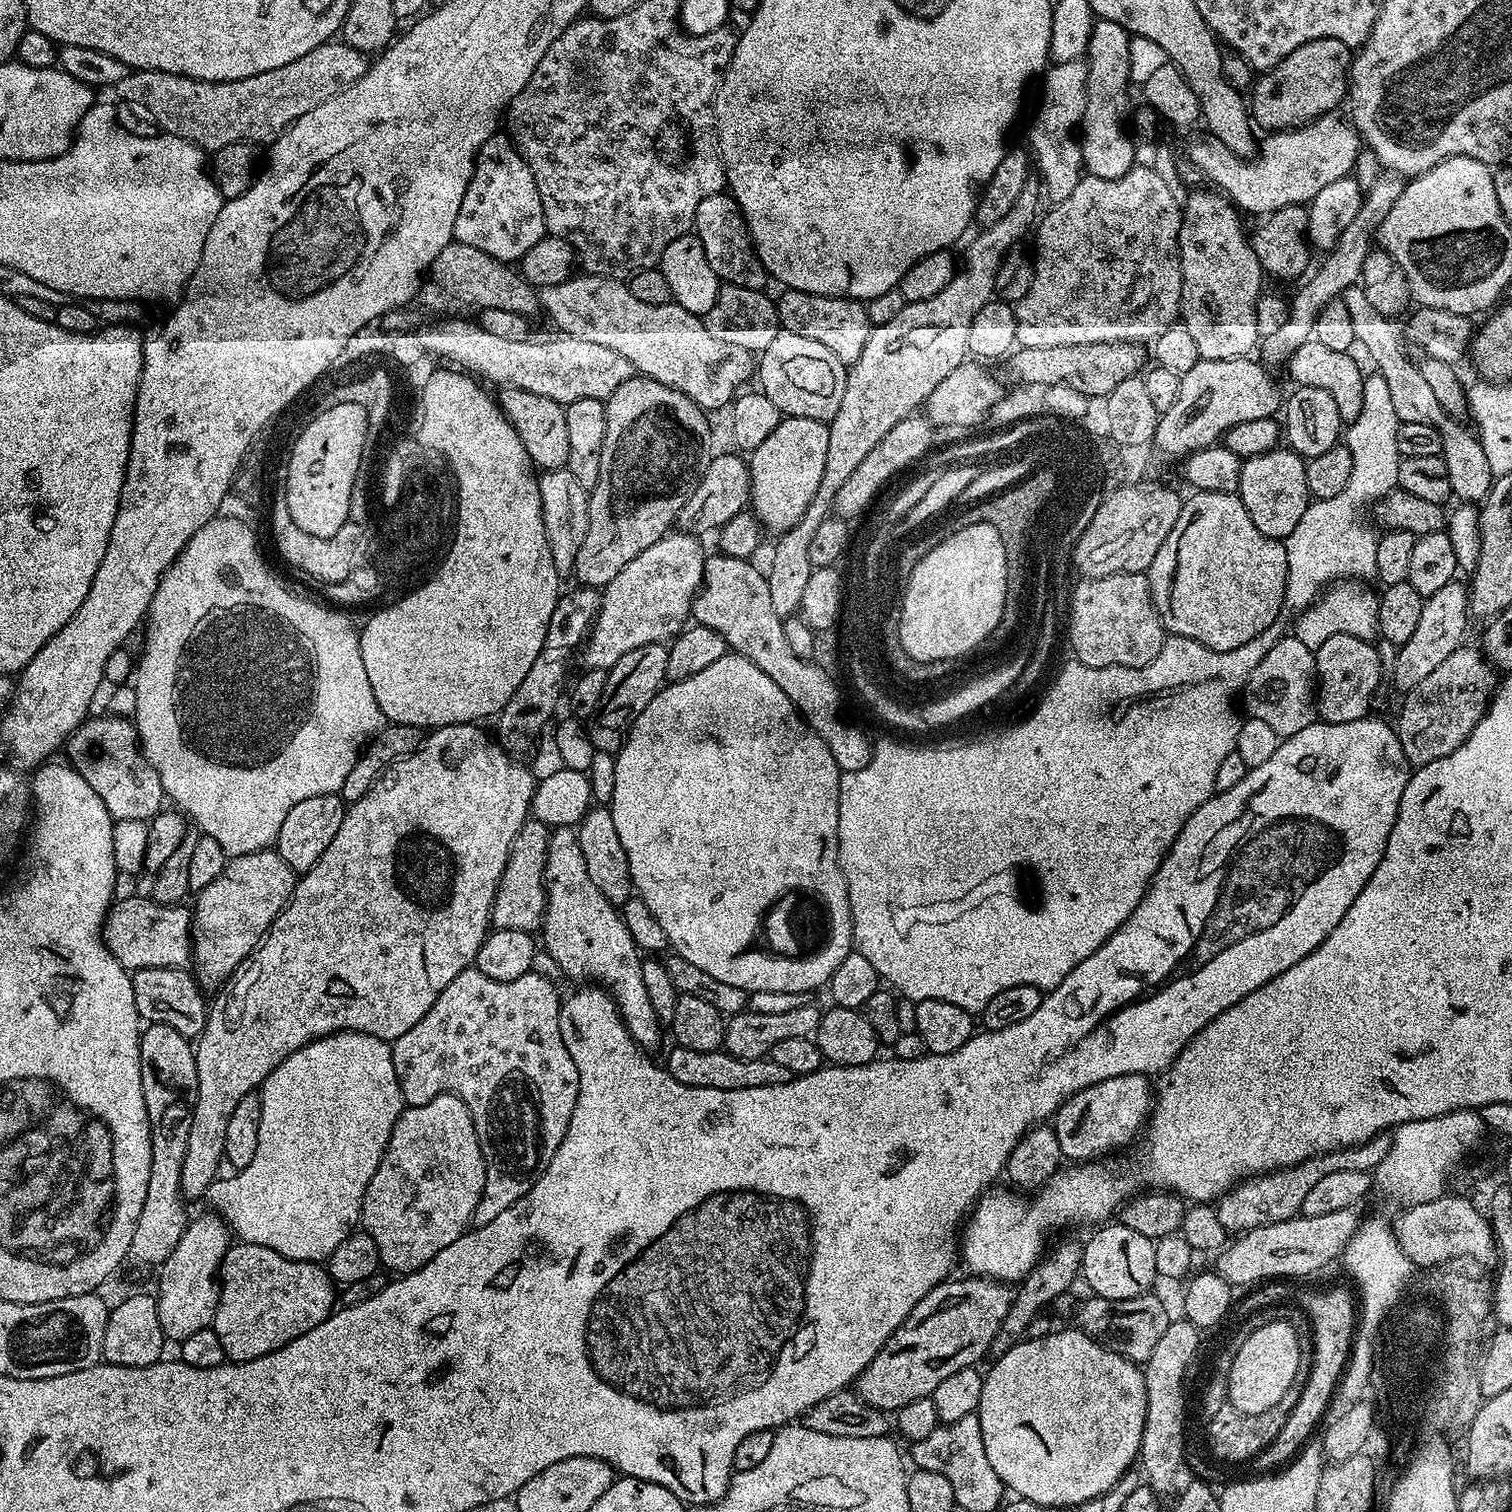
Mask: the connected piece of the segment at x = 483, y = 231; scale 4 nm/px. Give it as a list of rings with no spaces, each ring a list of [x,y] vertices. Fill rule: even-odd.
[[[506,134],[492,136],[476,153],[476,162],[472,165],[472,176],[468,179],[466,192],[462,194],[462,204],[458,206],[458,218],[454,218],[452,231],[455,243],[474,246],[490,258],[498,258],[505,262],[518,262],[546,235],[544,215],[542,214],[542,198],[538,198],[538,186],[534,186],[534,174],[530,174],[530,166],[518,154],[512,139]]]

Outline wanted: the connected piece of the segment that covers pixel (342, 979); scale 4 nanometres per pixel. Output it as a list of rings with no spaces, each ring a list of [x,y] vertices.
[[[473,722],[471,724],[451,724],[450,726],[442,726],[441,728],[433,728],[421,739],[420,748],[414,754],[410,754],[410,758],[402,758],[398,762],[394,762],[388,768],[385,768],[376,781],[370,786],[370,790],[362,798],[358,798],[354,803],[347,805],[344,817],[342,818],[342,826],[338,826],[338,834],[334,834],[334,842],[330,842],[330,846],[326,846],[326,851],[322,853],[322,858],[318,858],[318,862],[314,862],[314,866],[309,872],[303,873],[297,879],[296,888],[292,892],[292,899],[284,907],[279,914],[276,915],[276,920],[265,934],[264,939],[261,940],[255,952],[244,961],[242,967],[235,973],[234,979],[231,981],[232,988],[225,987],[220,997],[216,1001],[211,1001],[208,1009],[208,1017],[204,1023],[204,1030],[200,1033],[198,1039],[194,1044],[194,1051],[196,1053],[196,1069],[198,1070],[198,1090],[196,1091],[196,1105],[192,1108],[192,1121],[190,1122],[190,1138],[186,1141],[186,1158],[182,1162],[182,1182],[180,1183],[180,1191],[189,1201],[196,1200],[205,1195],[208,1187],[213,1180],[217,1179],[216,1172],[222,1165],[224,1160],[224,1147],[226,1146],[226,1126],[230,1122],[230,1118],[234,1114],[234,1109],[238,1107],[238,1102],[242,1102],[244,1096],[253,1095],[263,1084],[264,1079],[270,1075],[273,1070],[286,1058],[290,1058],[290,1054],[294,1054],[299,1048],[305,1048],[308,1044],[313,1044],[318,1038],[323,1036],[334,1036],[337,1032],[361,1032],[367,1036],[373,1036],[379,1040],[393,1041],[402,1038],[402,1034],[406,1034],[406,1030],[410,1030],[410,1026],[414,1026],[418,1022],[422,1022],[422,1018],[426,1018],[426,1010],[430,1010],[430,1006],[434,1006],[434,1002],[438,1002],[438,994],[442,994],[442,990],[446,990],[446,986],[450,986],[450,982],[454,982],[454,978],[458,978],[458,974],[462,974],[462,970],[473,967],[476,962],[476,955],[482,946],[485,936],[490,931],[490,921],[492,919],[492,903],[496,897],[496,887],[500,885],[502,874],[506,870],[506,862],[510,854],[510,846],[514,842],[514,838],[518,834],[518,830],[522,830],[525,820],[529,819],[530,809],[532,807],[532,795],[536,792],[537,779],[532,776],[531,767],[519,764],[519,759],[513,758],[504,752],[497,744],[491,735],[487,736],[483,732],[479,723]]]

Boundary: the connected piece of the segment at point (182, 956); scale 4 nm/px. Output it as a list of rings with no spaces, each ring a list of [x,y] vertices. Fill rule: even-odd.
[[[139,894],[113,903],[104,919],[102,939],[123,968],[184,968],[192,959],[192,914],[187,907],[158,904]]]

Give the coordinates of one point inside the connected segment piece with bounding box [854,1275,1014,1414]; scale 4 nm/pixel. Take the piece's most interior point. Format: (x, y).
(952, 1328)

